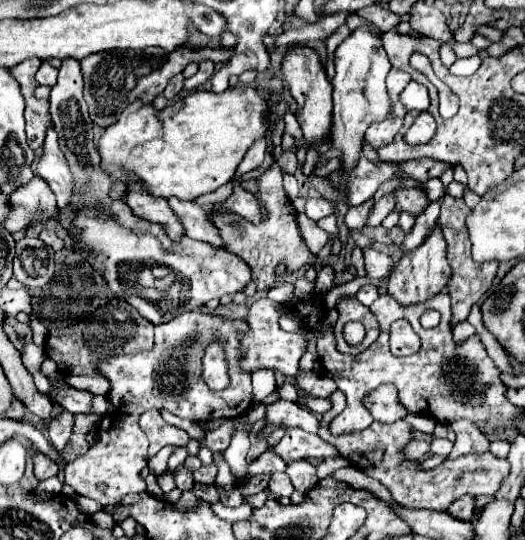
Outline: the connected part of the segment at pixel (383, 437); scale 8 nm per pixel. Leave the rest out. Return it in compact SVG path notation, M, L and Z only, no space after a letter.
M335 390L331 396L331 410L327 410L321 418L321 428L319 434L321 438L329 440L333 446L337 446L339 454L347 460L351 460L353 464L357 464L359 468L363 468L363 472L371 478L377 478L385 488L389 488L389 492L393 494L393 500L397 504L401 504L403 508L427 508L427 510L445 510L453 500L461 498L463 494L471 494L471 496L481 496L481 494L495 494L501 484L505 482L505 478L509 476L509 462L495 458L493 454L489 456L461 456L457 460L447 460L443 464L439 464L433 470L421 470L419 462L409 462L403 458L401 450L403 446L413 440L411 434L411 426L405 420L397 420L393 424L383 424L383 422L373 422L369 428L359 430L359 432L351 432L351 434L339 434L333 436L329 432L329 424L335 416L339 416L345 406L345 394L341 394L339 390Z

